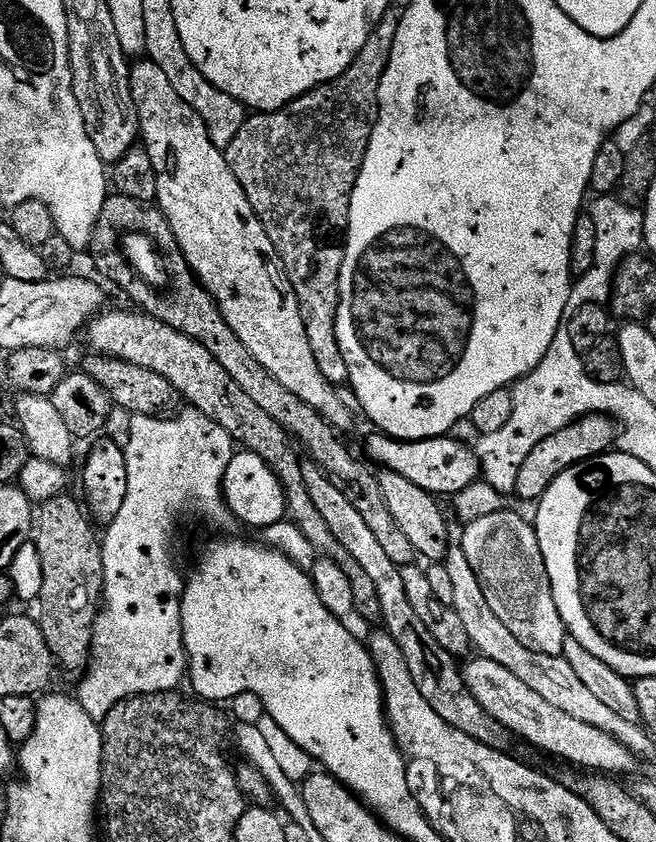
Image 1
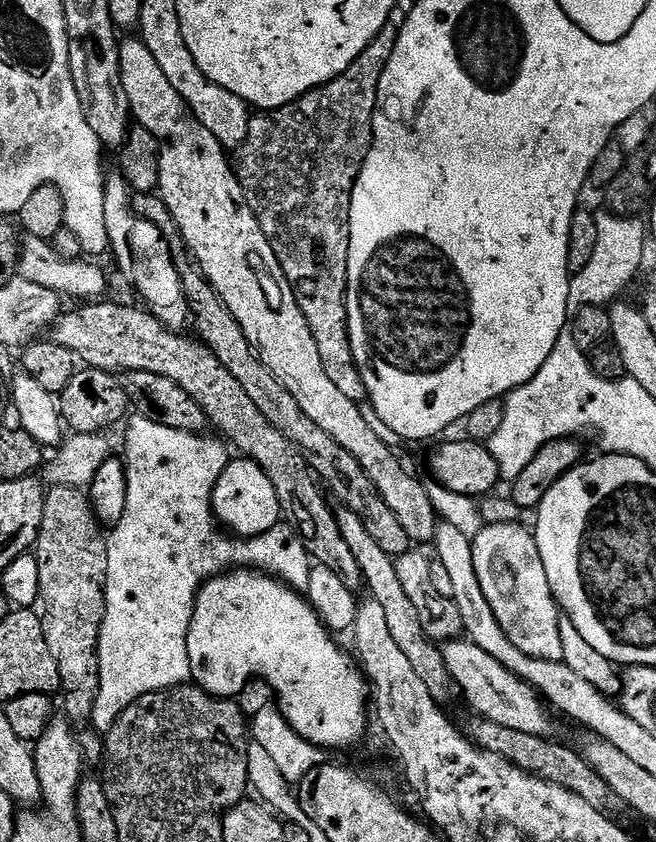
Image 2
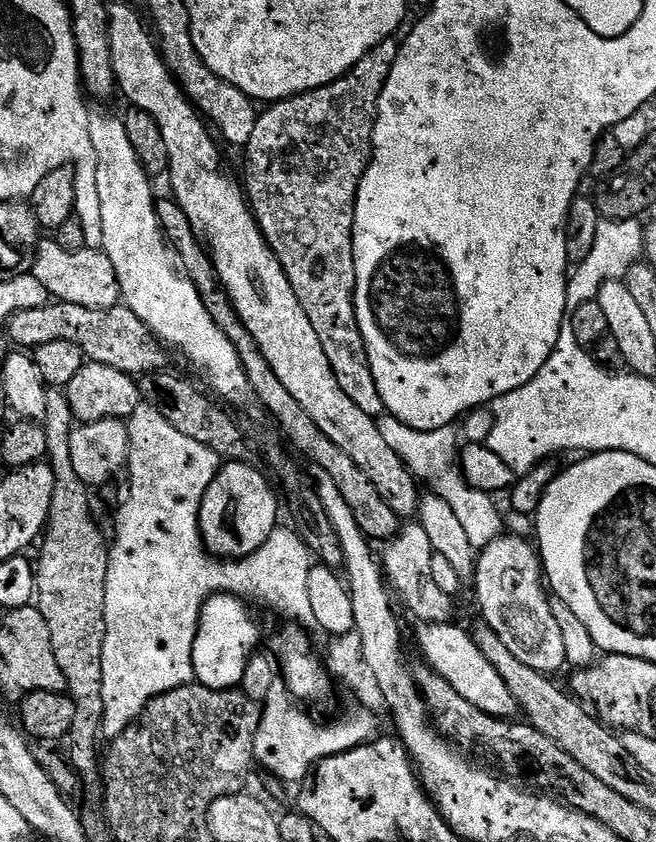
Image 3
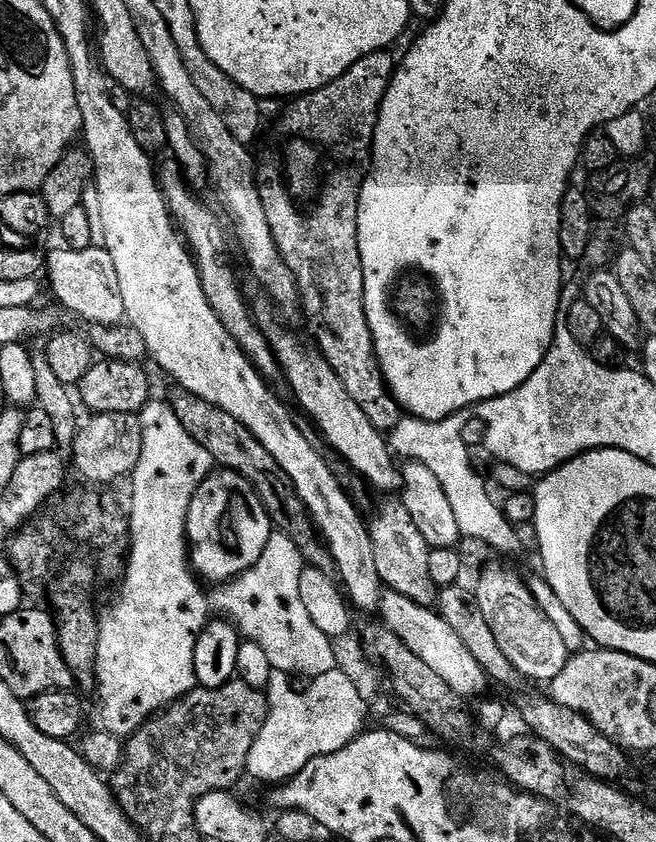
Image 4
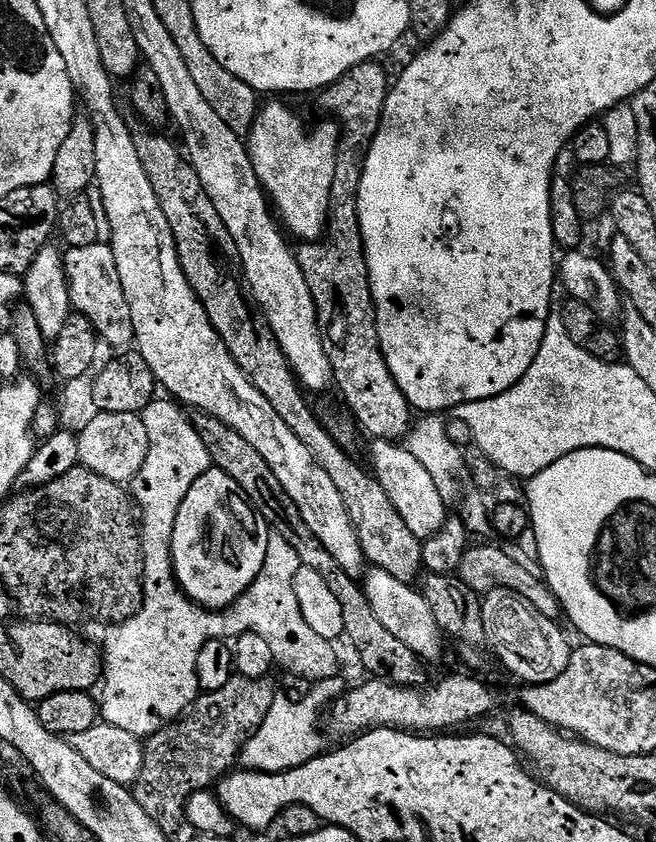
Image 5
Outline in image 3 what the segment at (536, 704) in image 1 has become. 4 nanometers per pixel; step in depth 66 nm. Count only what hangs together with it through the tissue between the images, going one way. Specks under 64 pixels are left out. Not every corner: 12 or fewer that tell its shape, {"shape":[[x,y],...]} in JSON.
{"shape":[[421,623],[429,664],[466,702],[501,718],[518,709],[471,631]]}

